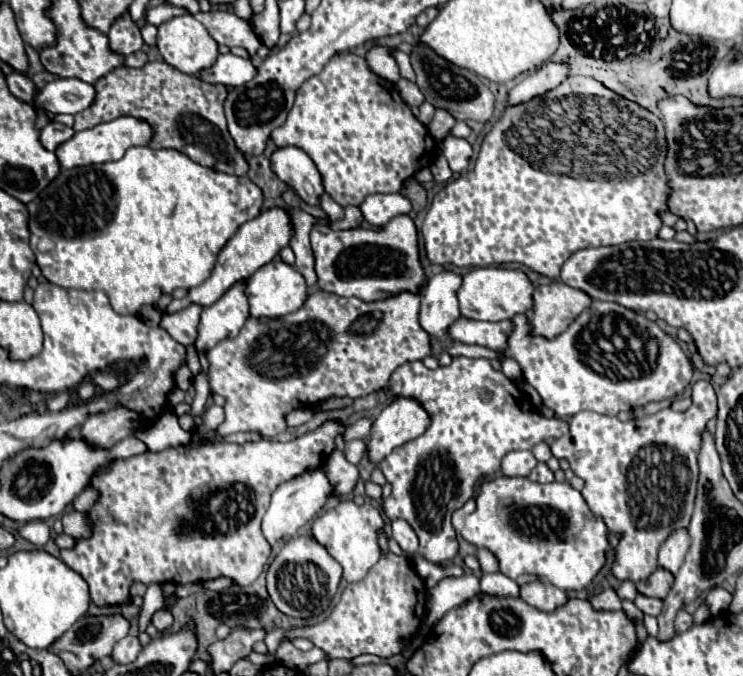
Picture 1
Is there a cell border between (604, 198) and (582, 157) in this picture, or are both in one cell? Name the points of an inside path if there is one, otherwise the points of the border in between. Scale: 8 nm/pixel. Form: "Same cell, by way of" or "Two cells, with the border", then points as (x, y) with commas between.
Same cell, by way of (604, 191)

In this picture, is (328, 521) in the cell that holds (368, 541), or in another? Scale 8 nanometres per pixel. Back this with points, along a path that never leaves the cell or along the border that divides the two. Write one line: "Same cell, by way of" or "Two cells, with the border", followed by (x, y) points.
Same cell, by way of (350, 533)

